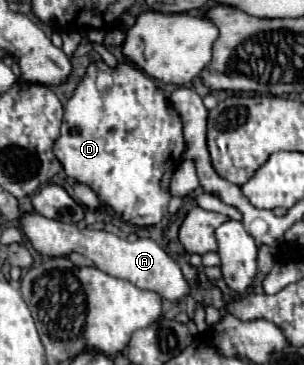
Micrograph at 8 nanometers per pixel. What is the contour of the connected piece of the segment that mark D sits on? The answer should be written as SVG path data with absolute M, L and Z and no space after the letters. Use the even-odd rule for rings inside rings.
M98 61L86 69L86 77L64 107L60 137L54 143L54 155L60 159L66 175L78 183L92 187L96 193L100 193L98 197L102 203L110 205L118 215L138 227L156 225L158 221L162 221L162 217L166 217L170 193L166 189L160 189L160 177L166 169L176 169L180 165L182 153L184 139L182 119L178 111L174 109L174 105L170 105L164 89L160 89L152 77L148 77L128 61L118 63L116 67L108 67L104 61ZM98 71L108 71L112 75L112 85L104 91L100 91L100 87L96 85Z

